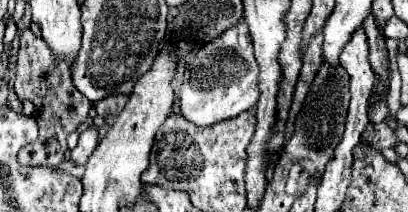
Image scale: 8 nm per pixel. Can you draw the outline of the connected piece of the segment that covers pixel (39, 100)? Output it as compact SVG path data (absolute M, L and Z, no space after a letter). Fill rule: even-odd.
M30 28L20 34L20 52L16 64L16 96L20 102L28 100L36 106L32 118L40 128L30 162L40 166L58 166L64 160L64 152L68 148L66 136L88 118L92 102L88 102L86 96L74 88L70 78L70 64L56 64L56 60L52 60L52 52L48 52L48 44L44 44L42 38L36 38Z

